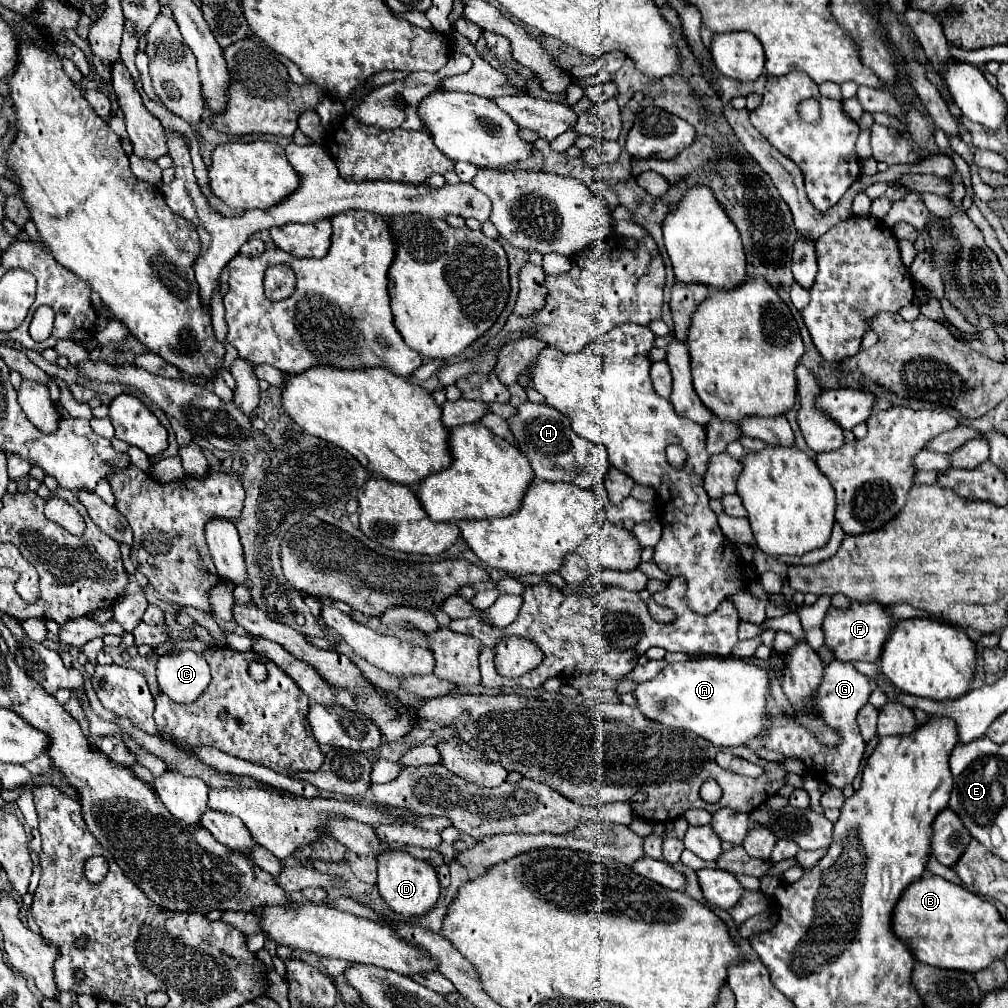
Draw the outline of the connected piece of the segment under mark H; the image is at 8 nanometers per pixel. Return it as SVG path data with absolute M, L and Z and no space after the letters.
M523 402L517 406L517 414L513 414L507 422L513 434L513 444L529 460L537 480L569 482L579 488L591 488L601 482L611 468L605 448L577 436L571 430L569 420L547 404Z

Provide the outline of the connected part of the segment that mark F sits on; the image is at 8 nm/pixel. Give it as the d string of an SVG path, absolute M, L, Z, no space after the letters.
M857 604L849 610L829 608L823 620L825 646L833 652L833 658L839 662L877 662L881 648L889 636L889 628L895 626L885 606L879 604Z

